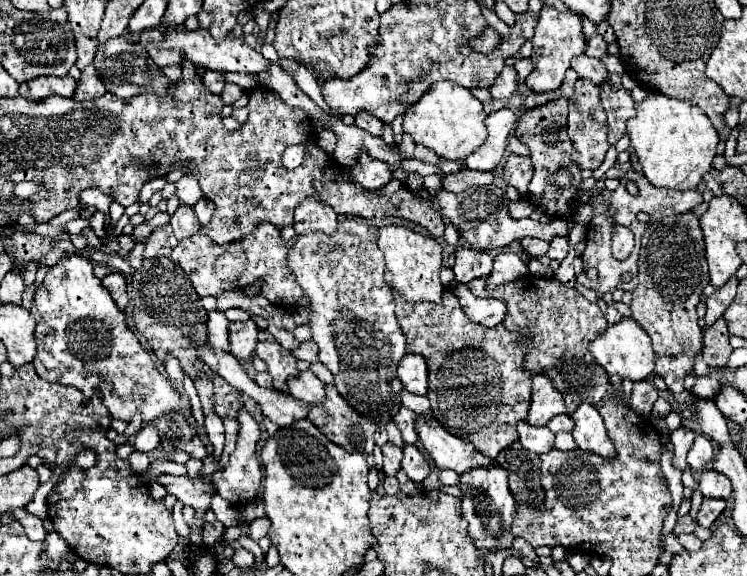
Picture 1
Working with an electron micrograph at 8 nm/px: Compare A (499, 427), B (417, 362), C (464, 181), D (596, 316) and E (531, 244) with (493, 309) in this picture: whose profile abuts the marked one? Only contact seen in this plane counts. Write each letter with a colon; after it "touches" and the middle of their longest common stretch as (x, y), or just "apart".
A: touches (466, 314)
B: apart
C: apart
D: touches (492, 297)
E: apart

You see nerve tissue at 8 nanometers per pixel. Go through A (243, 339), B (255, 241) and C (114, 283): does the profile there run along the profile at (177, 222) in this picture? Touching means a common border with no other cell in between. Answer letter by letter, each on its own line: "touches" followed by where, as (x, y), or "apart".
A: apart
B: touches (188, 236)
C: apart

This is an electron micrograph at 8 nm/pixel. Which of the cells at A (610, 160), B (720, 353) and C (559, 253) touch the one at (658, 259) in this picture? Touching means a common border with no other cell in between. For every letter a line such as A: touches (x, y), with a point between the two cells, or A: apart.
A: apart
B: touches (701, 340)
C: apart

